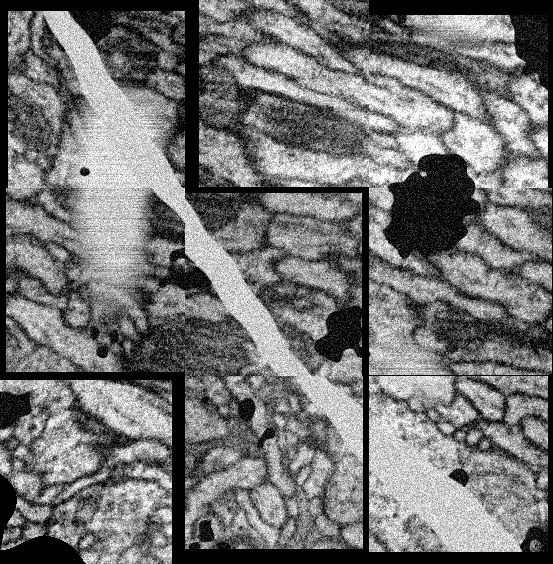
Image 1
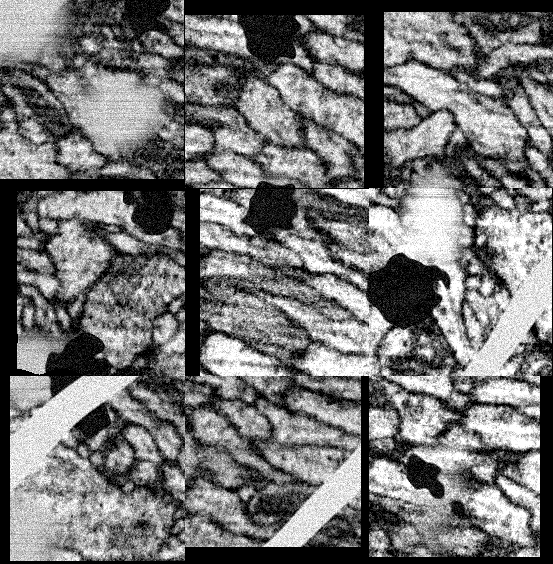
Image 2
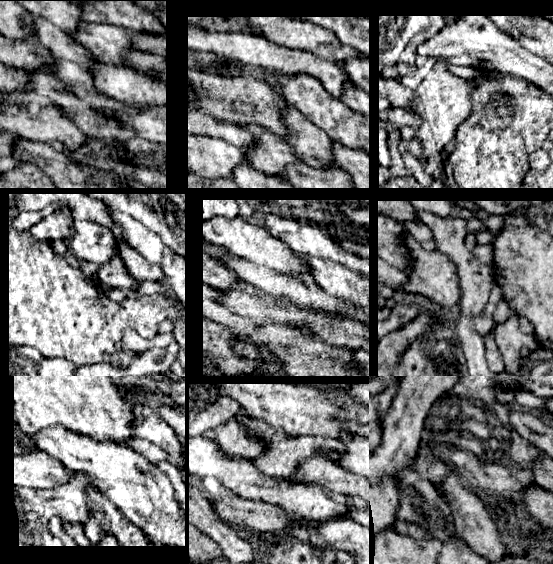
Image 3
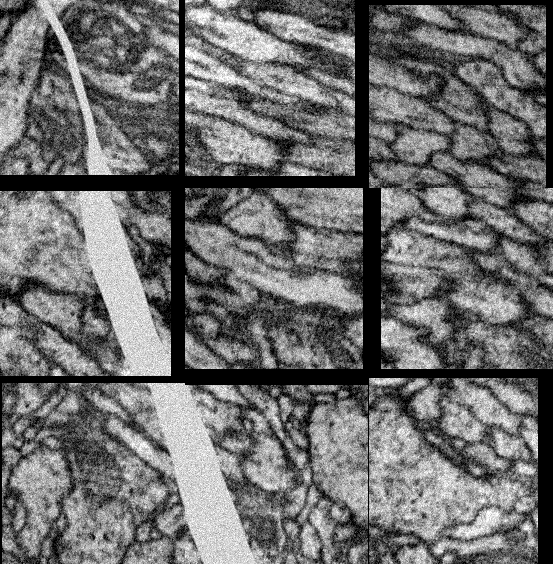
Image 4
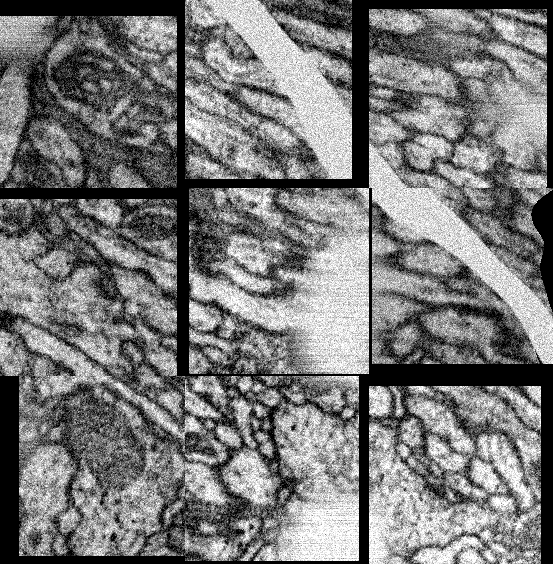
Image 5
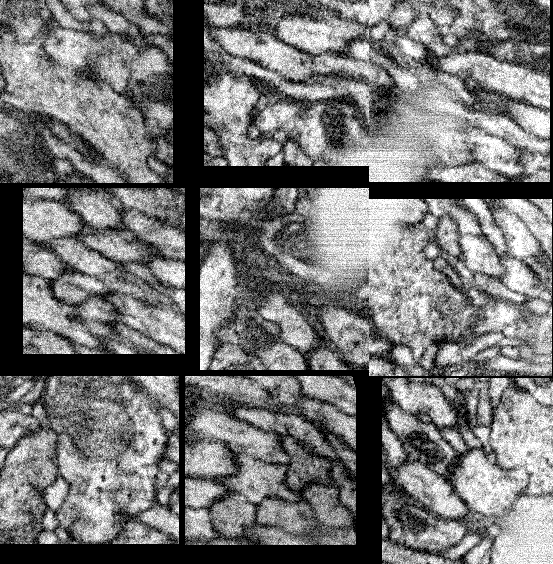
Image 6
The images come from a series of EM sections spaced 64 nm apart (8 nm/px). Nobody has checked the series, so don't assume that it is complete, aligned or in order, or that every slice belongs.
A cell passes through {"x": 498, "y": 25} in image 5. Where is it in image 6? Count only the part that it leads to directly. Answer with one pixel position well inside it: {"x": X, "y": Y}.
{"x": 316, "y": 385}

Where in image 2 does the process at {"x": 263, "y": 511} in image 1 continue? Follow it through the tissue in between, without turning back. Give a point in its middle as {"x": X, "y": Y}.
{"x": 474, "y": 332}

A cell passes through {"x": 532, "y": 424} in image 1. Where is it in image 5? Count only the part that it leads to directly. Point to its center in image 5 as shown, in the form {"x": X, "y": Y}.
{"x": 438, "y": 419}

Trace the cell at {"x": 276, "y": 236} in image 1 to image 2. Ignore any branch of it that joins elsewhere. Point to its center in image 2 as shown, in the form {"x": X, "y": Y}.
{"x": 500, "y": 426}

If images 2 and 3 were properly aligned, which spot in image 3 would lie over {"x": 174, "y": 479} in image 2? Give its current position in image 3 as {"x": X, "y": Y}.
{"x": 163, "y": 291}

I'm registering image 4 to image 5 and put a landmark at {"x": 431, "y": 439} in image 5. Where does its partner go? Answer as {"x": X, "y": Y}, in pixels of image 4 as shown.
{"x": 459, "y": 412}

